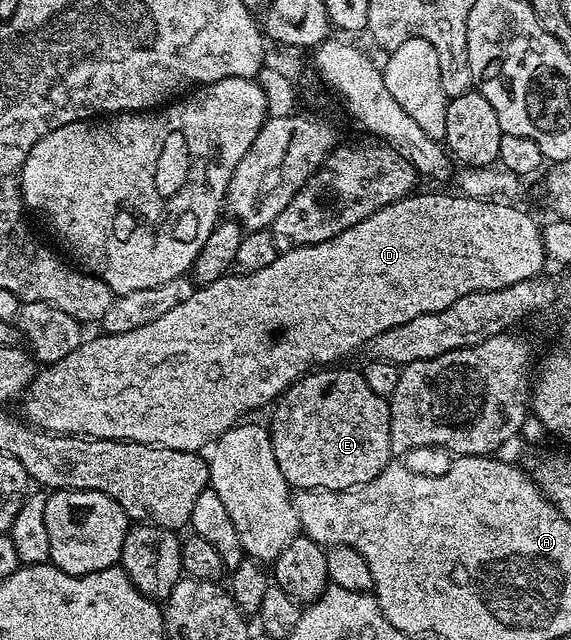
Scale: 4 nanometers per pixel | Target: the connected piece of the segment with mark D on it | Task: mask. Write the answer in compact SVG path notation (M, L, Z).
M424 192L413 194L411 196L403 196L398 202L394 202L390 206L382 206L382 210L378 210L374 214L370 214L370 218L362 218L362 222L358 222L358 226L350 226L350 230L342 230L342 234L338 234L334 238L330 238L326 242L318 242L317 244L307 244L304 248L295 248L289 252L281 252L274 258L274 262L270 262L270 266L265 266L263 270L258 270L254 274L246 274L241 276L239 274L229 274L218 278L214 282L197 287L187 296L186 299L178 306L174 306L174 310L169 310L168 313L162 314L162 318L157 318L156 321L150 322L146 326L138 326L138 330L126 330L126 334L114 334L113 336L107 334L99 334L93 340L85 339L78 346L78 350L74 350L74 354L66 354L66 358L62 358L62 362L57 364L50 364L41 367L37 371L36 377L28 385L23 397L24 415L23 419L31 424L37 430L45 432L60 432L63 436L86 436L93 440L129 440L131 444L152 444L156 448L169 448L170 450L186 450L187 452L200 452L207 449L221 434L226 430L233 428L235 424L241 419L243 412L248 412L251 408L260 408L263 404L271 405L273 401L283 394L286 389L296 383L301 376L305 375L309 370L315 369L317 366L332 366L340 360L343 356L348 356L351 352L356 352L363 349L374 338L378 338L378 334L386 334L386 330L394 330L394 326L402 326L402 322L410 322L410 318L418 318L418 314L434 314L438 310L446 310L454 302L458 302L458 298L462 298L466 294L474 294L482 290L498 290L506 286L514 286L514 282L522 282L523 280L535 280L541 275L540 272L546 267L546 257L543 250L543 238L541 236L541 225L535 224L526 213L520 208L515 208L517 205L512 202L505 202L502 204L495 204L492 200L475 200L469 196L462 196L453 194L447 196L444 192Z

